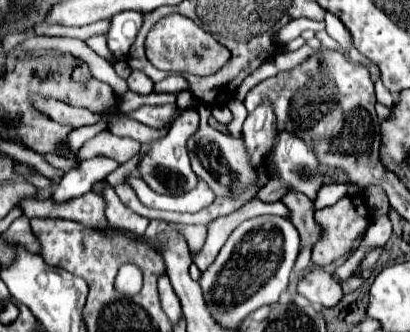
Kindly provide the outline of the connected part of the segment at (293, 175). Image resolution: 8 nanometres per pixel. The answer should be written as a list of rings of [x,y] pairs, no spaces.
[[[280,132],[278,144],[276,144],[276,150],[274,150],[274,164],[276,164],[274,172],[270,174],[268,184],[256,194],[256,200],[270,204],[270,202],[280,200],[288,190],[298,190],[298,192],[306,194],[310,200],[316,198],[316,192],[322,188],[324,168],[318,164],[312,150],[300,138],[292,136],[290,132]]]

